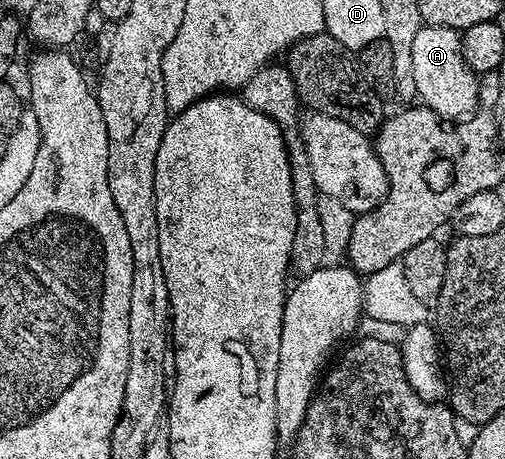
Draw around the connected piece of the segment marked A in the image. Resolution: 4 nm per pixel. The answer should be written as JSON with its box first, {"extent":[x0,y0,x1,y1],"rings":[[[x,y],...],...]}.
{"extent":[412,24,480,123],"rings":[[[423,24],[422,29],[416,31],[416,40],[412,43],[412,79],[420,101],[422,97],[421,104],[451,123],[471,116],[478,109],[480,77],[464,63],[459,30],[446,25]]]}

